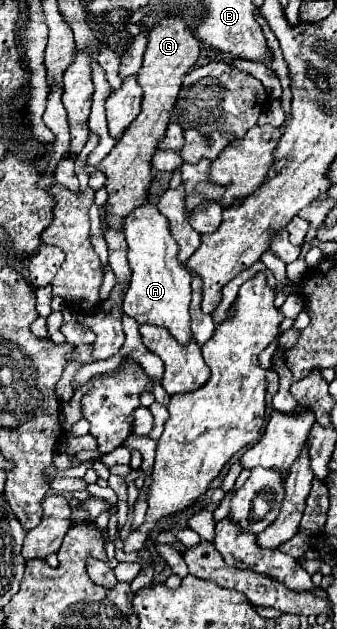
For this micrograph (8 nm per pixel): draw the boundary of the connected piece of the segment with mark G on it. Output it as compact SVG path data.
M180 17L160 19L152 27L152 31L148 35L148 47L144 53L144 63L138 71L138 83L144 89L142 111L130 123L130 127L124 131L124 135L116 143L116 147L98 165L98 169L108 177L108 181L106 181L108 223L116 229L120 229L120 225L124 223L124 217L134 207L140 207L148 197L148 185L152 181L150 159L156 151L158 139L162 139L162 135L166 133L170 113L172 113L174 101L176 101L180 85L182 85L182 77L196 63L198 55L200 55L200 43L194 37L192 27L188 23L184 23Z

